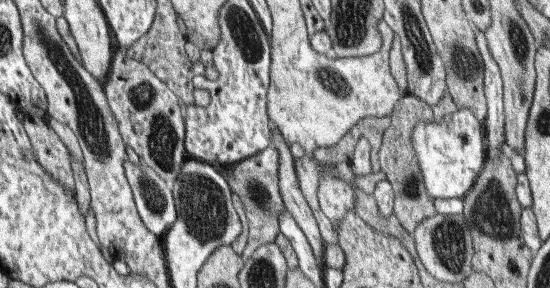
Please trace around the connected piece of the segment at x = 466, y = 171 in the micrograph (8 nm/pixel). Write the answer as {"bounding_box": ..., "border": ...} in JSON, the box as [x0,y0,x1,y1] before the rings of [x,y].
{"bounding_box":[412,107,487,199],"border":[[[458,107],[451,114],[446,114],[434,121],[420,121],[412,131],[412,148],[416,151],[420,165],[420,173],[428,194],[436,199],[464,198],[470,187],[473,187],[484,161],[487,151],[483,146],[484,123],[479,121],[469,107]]]}

